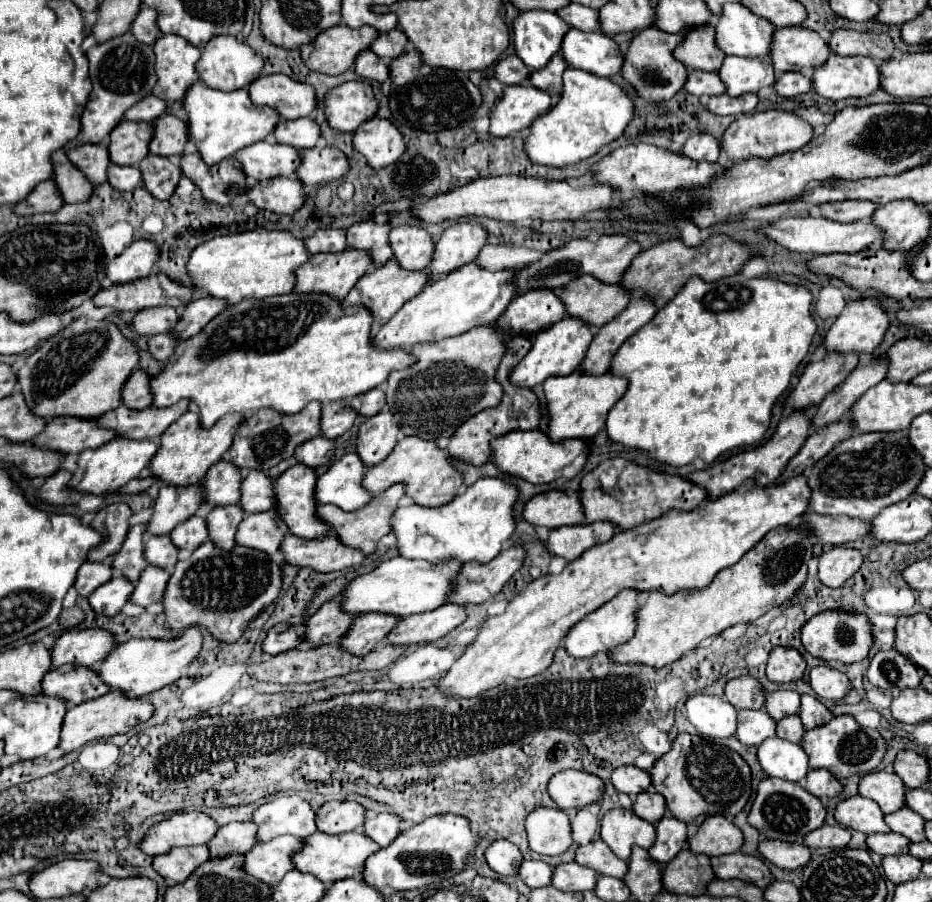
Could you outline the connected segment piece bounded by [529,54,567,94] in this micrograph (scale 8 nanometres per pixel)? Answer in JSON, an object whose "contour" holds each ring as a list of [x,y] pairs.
{"contour":[[[555,54],[543,70],[533,70],[529,74],[531,86],[549,92],[549,94],[559,94],[561,92],[561,74],[567,68],[567,62],[563,60],[561,54]]]}

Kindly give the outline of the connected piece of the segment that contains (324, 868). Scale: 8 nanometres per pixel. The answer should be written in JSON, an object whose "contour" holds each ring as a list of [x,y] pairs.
{"contour":[[[315,832],[303,840],[303,846],[295,850],[295,854],[291,854],[291,860],[299,872],[313,874],[323,884],[331,884],[343,878],[359,878],[363,870],[363,862],[375,850],[379,850],[379,846],[361,832],[347,832],[347,834],[337,834],[337,836]]]}

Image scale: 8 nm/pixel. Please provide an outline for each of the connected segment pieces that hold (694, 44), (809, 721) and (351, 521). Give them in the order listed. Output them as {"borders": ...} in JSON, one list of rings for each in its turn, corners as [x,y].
{"borders":[[[[711,24],[687,30],[673,52],[675,58],[683,62],[687,68],[719,70],[725,54],[715,46],[713,34],[715,30],[711,30]]],[[[801,696],[799,718],[801,718],[803,726],[807,730],[811,730],[811,728],[817,728],[817,726],[827,724],[833,716],[831,716],[829,708],[821,700],[817,700],[815,696]]],[[[395,484],[395,486],[387,488],[383,494],[375,494],[373,500],[367,506],[353,510],[353,512],[343,512],[337,506],[331,506],[331,504],[317,504],[317,516],[323,518],[337,532],[341,542],[345,542],[351,548],[357,548],[363,542],[377,544],[385,534],[389,534],[393,530],[393,526],[391,526],[393,512],[399,504],[399,500],[393,500],[393,494],[405,494],[405,484]]]]}

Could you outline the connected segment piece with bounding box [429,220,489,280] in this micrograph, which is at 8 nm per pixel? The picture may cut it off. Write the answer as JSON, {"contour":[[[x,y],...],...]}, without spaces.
{"contour":[[[457,222],[443,232],[435,244],[433,262],[429,266],[431,280],[437,280],[441,272],[451,272],[467,262],[473,262],[481,248],[487,244],[489,232],[481,222]]]}

